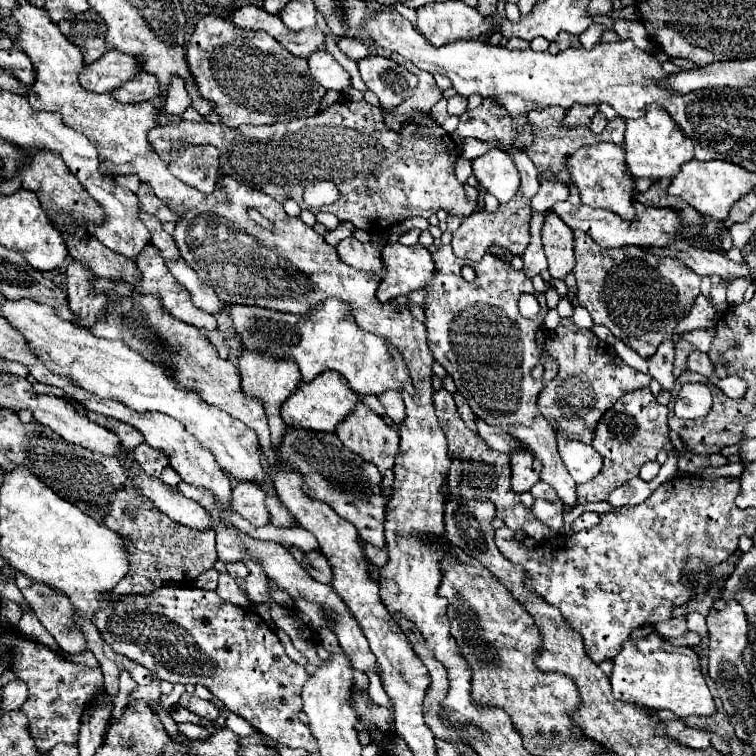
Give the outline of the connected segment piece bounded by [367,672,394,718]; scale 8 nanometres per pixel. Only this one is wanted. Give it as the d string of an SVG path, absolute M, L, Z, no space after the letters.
M367 673L369 679L368 693L370 698L381 706L389 708L391 717L394 717L393 706L386 692L383 690L380 677L374 673Z

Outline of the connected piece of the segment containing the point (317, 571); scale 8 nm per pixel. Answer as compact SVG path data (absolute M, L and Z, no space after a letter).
M307 552L305 560L307 560L305 568L311 574L311 578L315 578L321 584L329 584L331 582L333 572L331 572L331 566L329 566L327 558L323 558L321 552Z

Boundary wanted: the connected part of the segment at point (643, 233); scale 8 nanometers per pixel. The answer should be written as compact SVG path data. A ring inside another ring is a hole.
M559 202L551 208L571 230L583 230L587 232L599 246L603 248L617 248L617 246L639 246L639 248L649 248L649 246L665 246L667 242L673 240L683 240L677 230L681 230L679 224L679 214L671 208L649 208L643 204L635 204L637 208L637 220L635 222L625 222L617 214L609 210L575 210L573 204L569 202Z

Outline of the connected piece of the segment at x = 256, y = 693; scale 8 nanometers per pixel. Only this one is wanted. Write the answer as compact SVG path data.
M157 588L147 596L125 596L123 600L99 610L95 614L95 626L103 640L113 646L115 652L129 656L131 660L153 672L155 678L171 684L201 684L219 698L225 708L245 718L257 732L273 738L279 744L291 748L305 748L309 754L317 752L317 742L311 738L309 726L299 722L301 712L301 690L307 682L303 666L291 662L281 646L277 634L251 610L241 608L219 598L217 592L201 588Z

